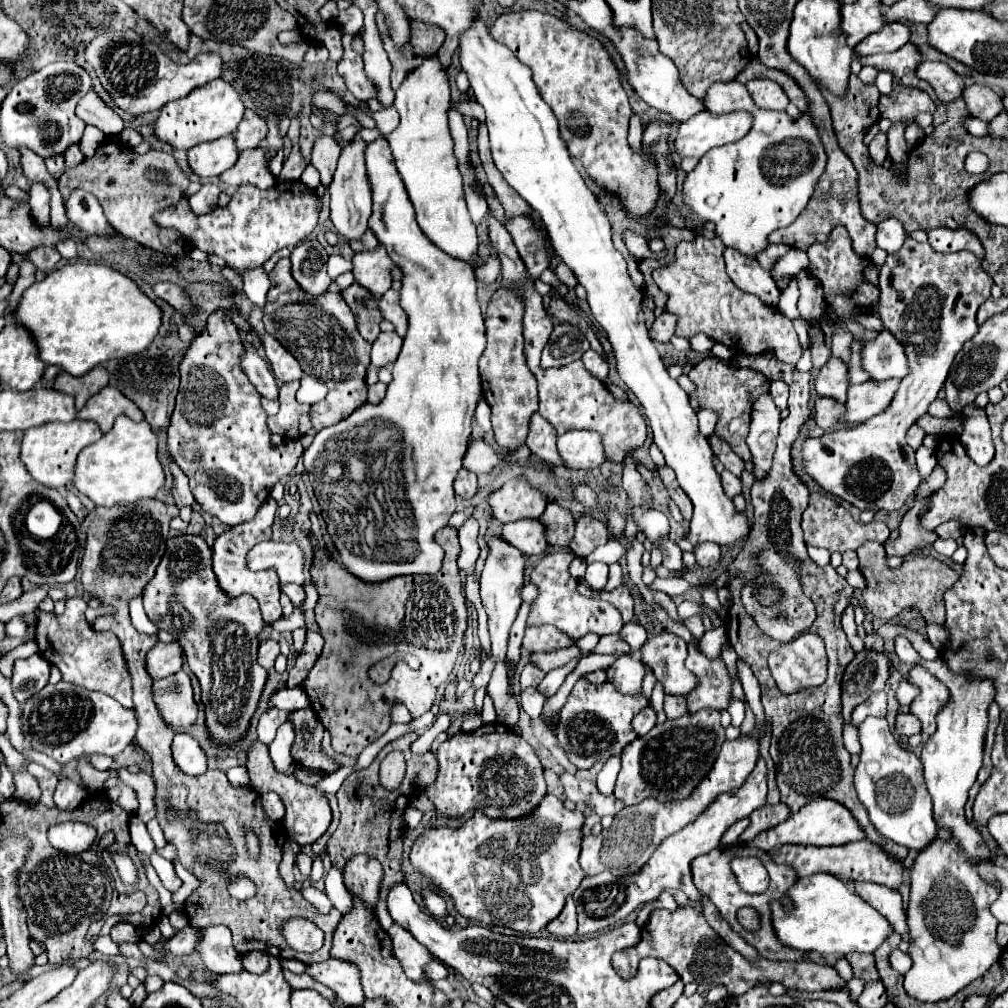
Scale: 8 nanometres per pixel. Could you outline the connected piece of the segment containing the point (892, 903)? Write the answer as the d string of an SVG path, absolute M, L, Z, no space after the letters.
M859 883L855 885L855 893L861 895L869 905L873 905L899 935L907 935L907 915L903 911L901 895L895 889L887 889L875 883Z

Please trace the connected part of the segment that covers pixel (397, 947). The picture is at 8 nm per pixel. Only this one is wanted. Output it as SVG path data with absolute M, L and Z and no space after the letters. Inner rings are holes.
M393 923L387 933L393 943L393 955L401 963L405 975L417 983L430 983L431 980L424 977L423 967L433 961L433 955L427 949L423 951L423 945L397 923Z

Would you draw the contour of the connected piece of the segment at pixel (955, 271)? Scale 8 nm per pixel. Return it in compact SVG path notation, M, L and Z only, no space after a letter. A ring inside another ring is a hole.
M911 237L903 243L903 247L897 253L889 253L887 261L881 267L879 273L879 315L881 321L891 333L903 343L911 373L901 381L891 405L887 409L851 429L837 429L833 433L827 433L817 439L805 439L803 443L803 471L827 493L837 495L851 505L859 507L861 511L897 511L901 509L917 491L919 487L919 471L915 465L915 451L907 445L905 435L907 429L921 419L929 405L937 399L939 389L943 387L949 367L955 359L955 355L961 351L963 343L969 341L977 333L977 321L975 313L979 305L989 299L993 279L985 273L979 259L969 251L957 251L957 253L939 253L933 251L929 243L919 243Z

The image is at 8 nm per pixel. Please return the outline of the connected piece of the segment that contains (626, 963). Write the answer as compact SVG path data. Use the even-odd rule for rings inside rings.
M691 905L677 907L675 911L657 909L651 913L649 923L643 927L641 941L625 951L617 951L611 959L613 969L619 977L631 979L637 973L637 963L643 957L659 957L667 961L683 979L683 983L697 983L697 985L725 985L729 995L741 995L755 987L757 983L783 983L787 989L801 989L801 991L817 991L817 989L835 989L843 987L845 981L837 975L835 969L823 967L813 961L769 961L759 957L755 963L745 961L741 953L727 947L727 943L707 925L701 911Z

